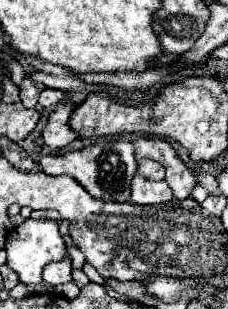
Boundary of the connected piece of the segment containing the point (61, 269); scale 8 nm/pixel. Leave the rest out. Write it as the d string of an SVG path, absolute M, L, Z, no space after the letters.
M65 258L65 260L59 260L59 262L49 262L45 268L43 268L43 280L51 286L57 286L57 284L65 284L65 282L71 282L71 260Z

